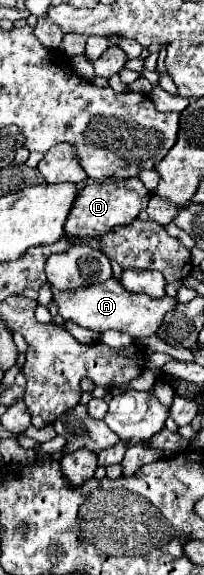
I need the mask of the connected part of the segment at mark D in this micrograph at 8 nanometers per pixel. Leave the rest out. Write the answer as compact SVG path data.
M139 178L115 180L115 182L101 182L101 184L87 184L79 190L69 218L65 222L65 234L69 236L97 236L105 234L113 226L133 222L147 206L151 194Z

